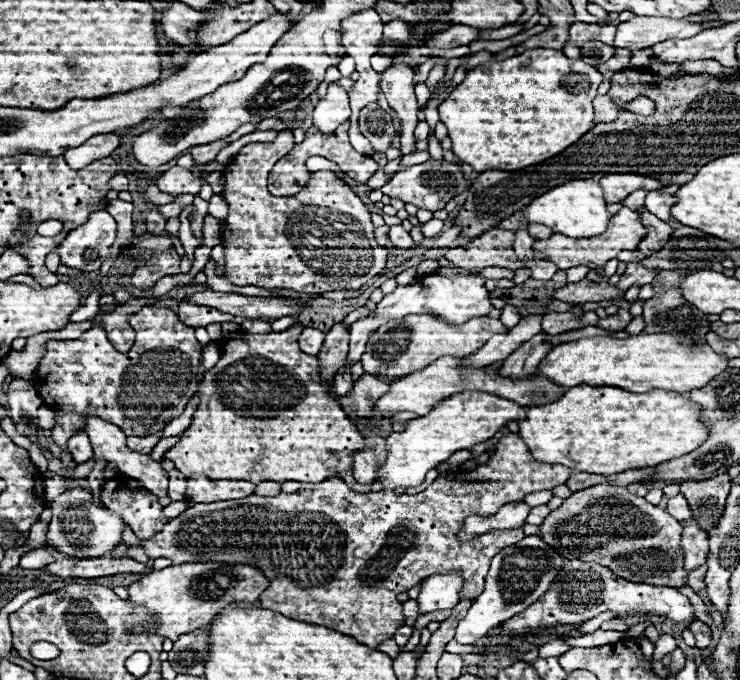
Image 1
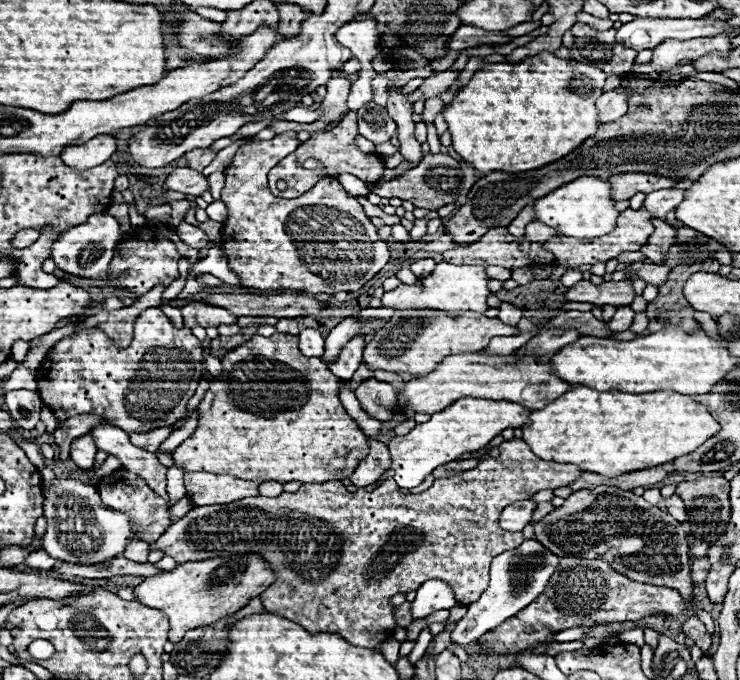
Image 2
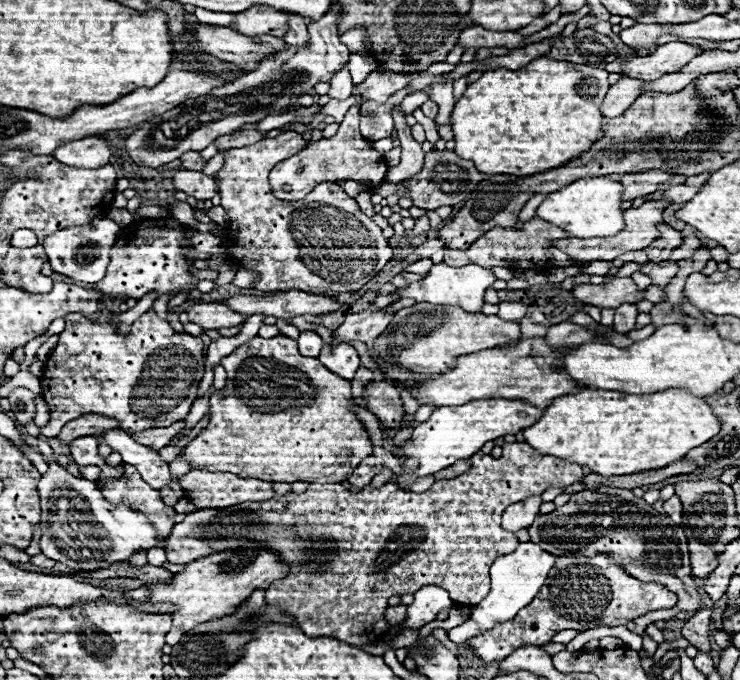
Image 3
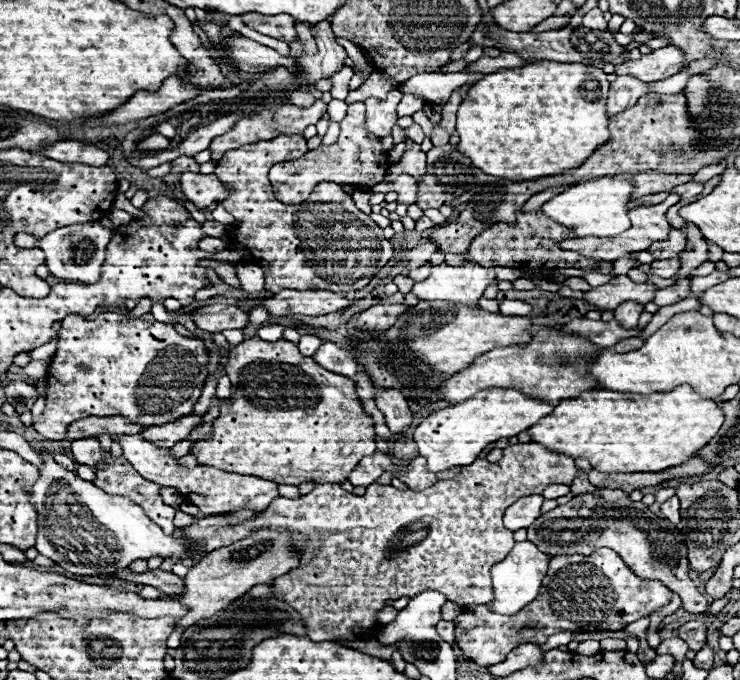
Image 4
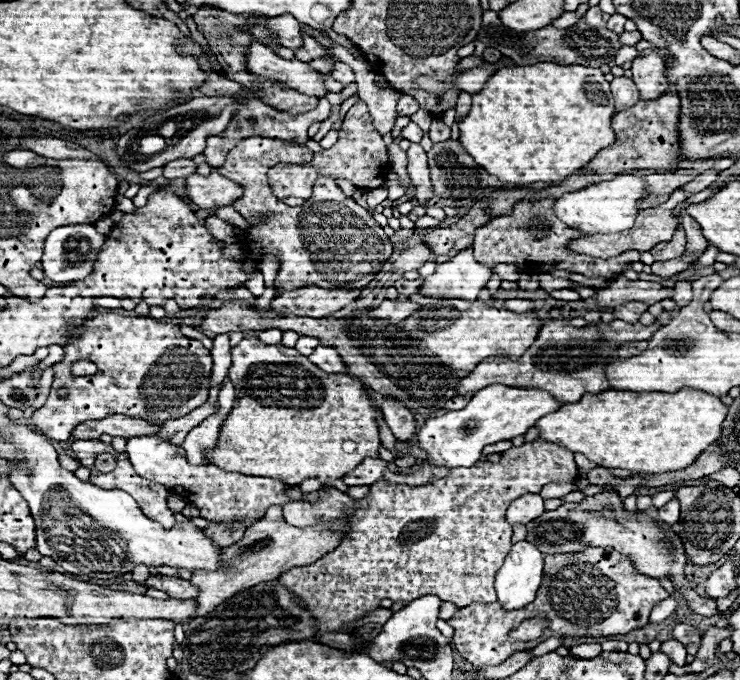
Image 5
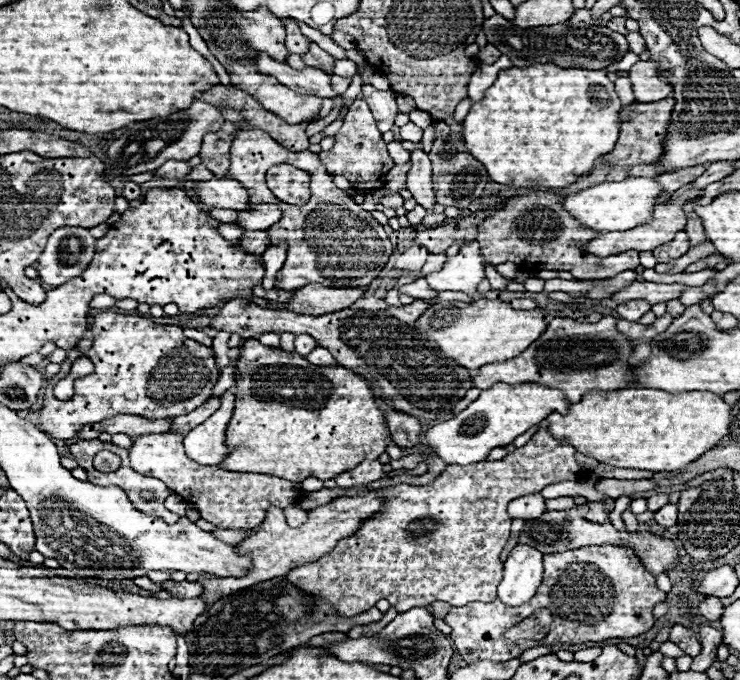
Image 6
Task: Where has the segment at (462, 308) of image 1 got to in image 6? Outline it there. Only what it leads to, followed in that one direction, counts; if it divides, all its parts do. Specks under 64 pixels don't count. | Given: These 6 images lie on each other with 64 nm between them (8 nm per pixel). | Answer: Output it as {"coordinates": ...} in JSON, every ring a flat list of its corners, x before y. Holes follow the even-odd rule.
{"coordinates":[[466,242,460,246,460,252,444,264,440,272,430,274,426,280,430,288,436,292,454,290,454,292,466,292,470,296,476,294,476,286,486,278,484,264,480,258,480,248,474,242],[316,348,316,350,312,350,312,354,308,354,308,356,304,356,310,364,316,364,316,366,336,366,336,360,332,358,332,354,328,352,328,350,324,350,324,348]]}

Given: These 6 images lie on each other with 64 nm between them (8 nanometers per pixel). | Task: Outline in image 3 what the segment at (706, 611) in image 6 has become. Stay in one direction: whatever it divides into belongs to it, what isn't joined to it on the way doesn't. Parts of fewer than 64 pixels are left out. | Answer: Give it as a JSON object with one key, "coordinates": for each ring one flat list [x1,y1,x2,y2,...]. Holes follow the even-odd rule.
{"coordinates":[[600,486,570,496,570,502,550,514,542,514,528,528,530,540,554,556,584,554,596,556,608,552,622,568,640,582,658,582,680,598,680,610,702,610,698,586,692,580,688,560,688,538,680,526,662,516,654,506,636,498,630,490]]}

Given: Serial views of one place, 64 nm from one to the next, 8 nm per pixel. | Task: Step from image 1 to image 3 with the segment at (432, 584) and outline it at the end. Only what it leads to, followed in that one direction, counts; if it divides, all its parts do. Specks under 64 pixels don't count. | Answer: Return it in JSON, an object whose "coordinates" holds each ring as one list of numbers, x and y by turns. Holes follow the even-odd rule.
{"coordinates":[[424,586,414,594,414,602,408,606,406,620,400,628,420,630,428,622,434,622,438,612,448,606,454,606,454,602,450,600,446,590,442,590,440,586]]}

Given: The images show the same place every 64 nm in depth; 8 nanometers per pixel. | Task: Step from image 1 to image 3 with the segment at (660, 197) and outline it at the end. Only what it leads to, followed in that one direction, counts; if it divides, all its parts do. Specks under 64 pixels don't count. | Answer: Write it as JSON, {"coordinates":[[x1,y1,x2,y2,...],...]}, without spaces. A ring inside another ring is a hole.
{"coordinates":[[678,184,678,186,672,186,664,192,664,198,670,198,672,204,680,204,680,202,688,202,688,198,694,196,698,188,696,186,686,186,686,184]]}

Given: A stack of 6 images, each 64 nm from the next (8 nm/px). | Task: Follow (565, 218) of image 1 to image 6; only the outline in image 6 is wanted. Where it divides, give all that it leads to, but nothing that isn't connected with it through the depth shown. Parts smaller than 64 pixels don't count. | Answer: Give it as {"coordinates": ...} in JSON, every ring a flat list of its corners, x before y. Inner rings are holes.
{"coordinates":[[628,176,620,182,602,182,586,190,580,190,576,194,570,194,564,198,564,208,576,220,580,220,584,226,592,230,622,232,622,230,632,230,636,226,642,226,644,222,650,222,654,206,658,206,656,200,660,194,662,194,662,188,654,178]]}

